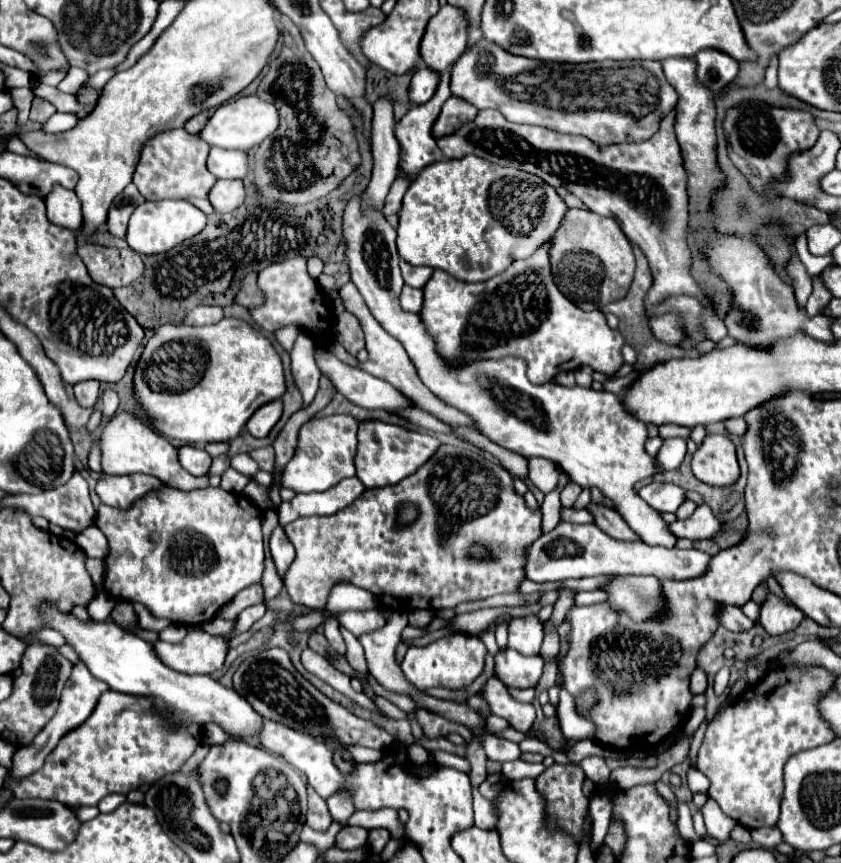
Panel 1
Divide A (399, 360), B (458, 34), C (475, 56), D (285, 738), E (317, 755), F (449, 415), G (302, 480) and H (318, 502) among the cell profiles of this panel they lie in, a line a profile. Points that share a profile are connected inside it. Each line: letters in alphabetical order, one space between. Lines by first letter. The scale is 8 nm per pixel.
A F
B
C
D E
G
H

